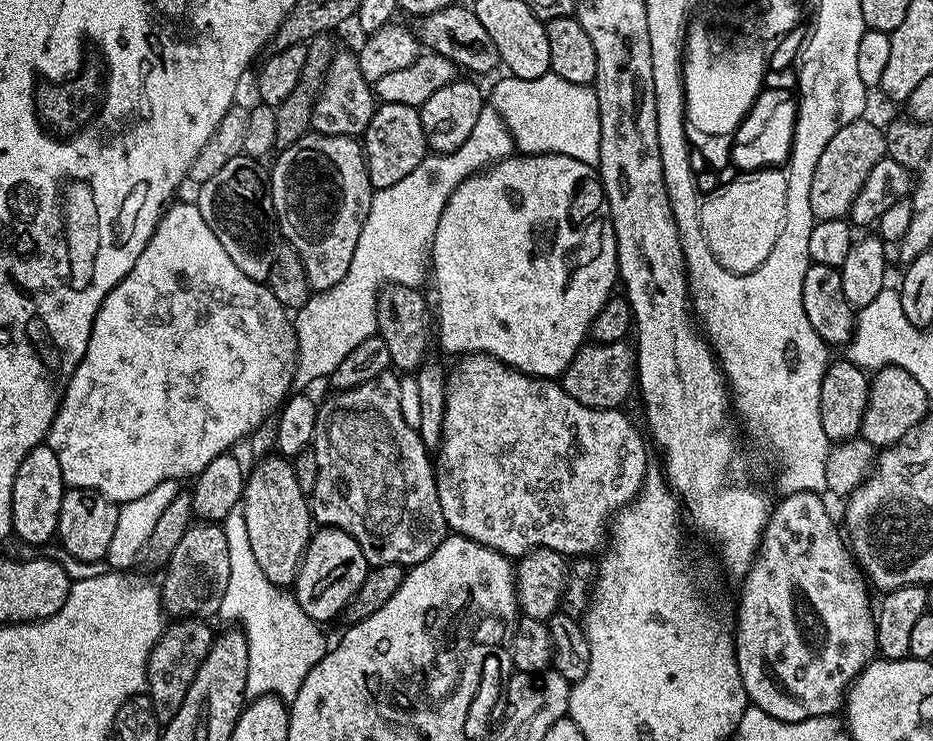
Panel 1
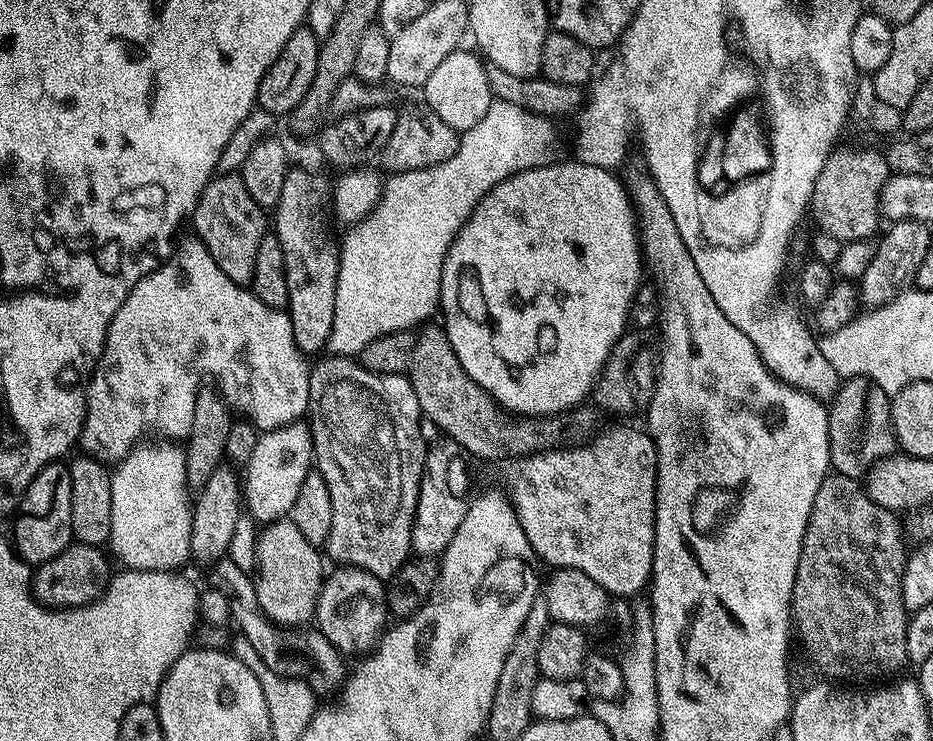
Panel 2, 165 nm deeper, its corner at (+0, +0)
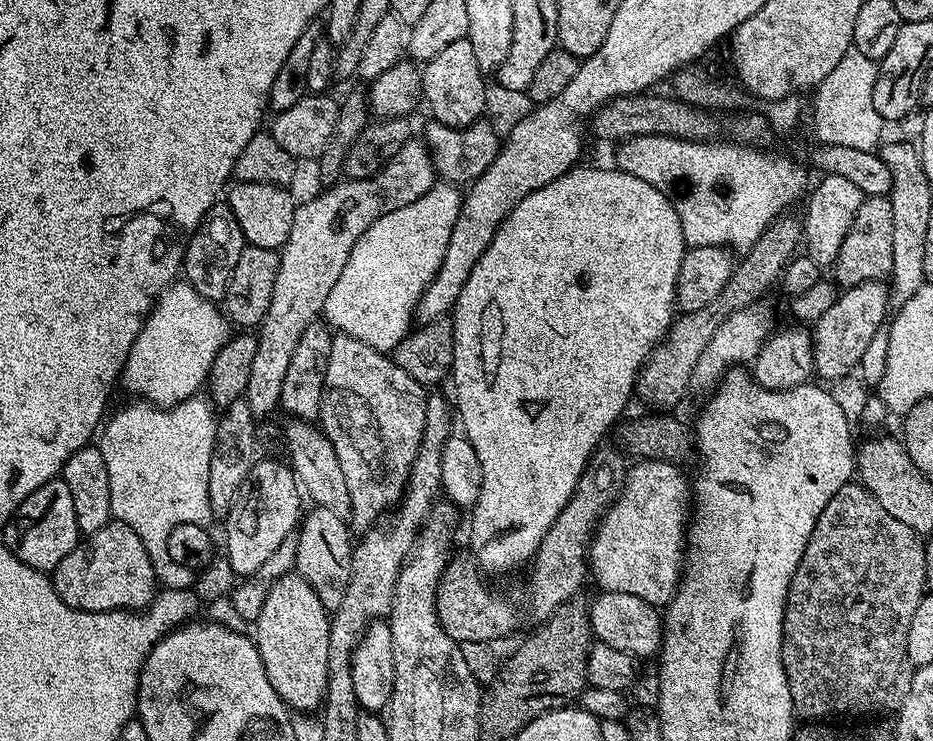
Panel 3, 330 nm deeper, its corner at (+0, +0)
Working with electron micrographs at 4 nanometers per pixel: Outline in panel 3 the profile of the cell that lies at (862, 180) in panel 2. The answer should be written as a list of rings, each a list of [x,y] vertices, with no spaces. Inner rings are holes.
[[[869,196],[864,198],[856,211],[851,214],[852,224],[848,228],[846,238],[842,238],[842,250],[838,250],[838,258],[834,265],[834,280],[837,285],[844,288],[853,288],[855,284],[861,284],[867,280],[884,280],[891,273],[891,263],[894,260],[893,253],[893,211],[888,196]]]

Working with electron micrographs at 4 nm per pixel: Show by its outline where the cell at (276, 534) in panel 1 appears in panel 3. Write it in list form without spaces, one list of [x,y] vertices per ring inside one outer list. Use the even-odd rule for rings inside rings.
[[[298,574],[278,578],[266,594],[262,614],[254,622],[256,649],[264,663],[270,686],[289,709],[312,714],[324,703],[330,654],[330,612],[322,606],[318,594]]]

